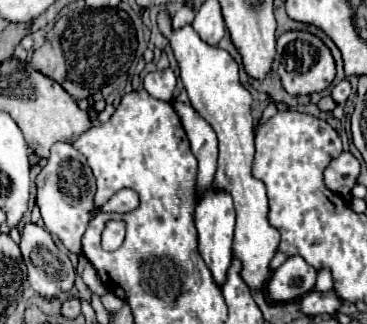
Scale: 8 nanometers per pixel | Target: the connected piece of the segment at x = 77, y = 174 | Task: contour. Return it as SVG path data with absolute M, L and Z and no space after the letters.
M66 141L54 143L50 149L50 159L46 167L42 167L36 179L36 187L38 187L36 203L40 207L46 231L56 235L70 253L84 255L80 239L90 219L98 213L98 209L94 207L96 179L92 175L92 169L86 163L86 157L80 151L76 151L72 143L66 143Z

